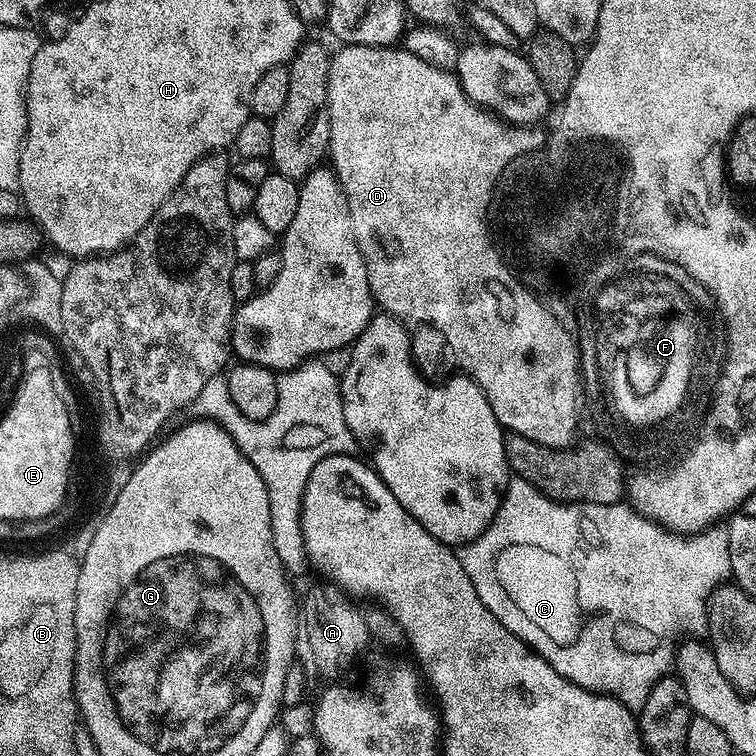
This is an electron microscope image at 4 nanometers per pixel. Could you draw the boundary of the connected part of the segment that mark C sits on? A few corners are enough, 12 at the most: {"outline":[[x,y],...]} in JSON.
{"outline":[[509,479],[459,557],[562,678],[644,704],[727,527]]}

